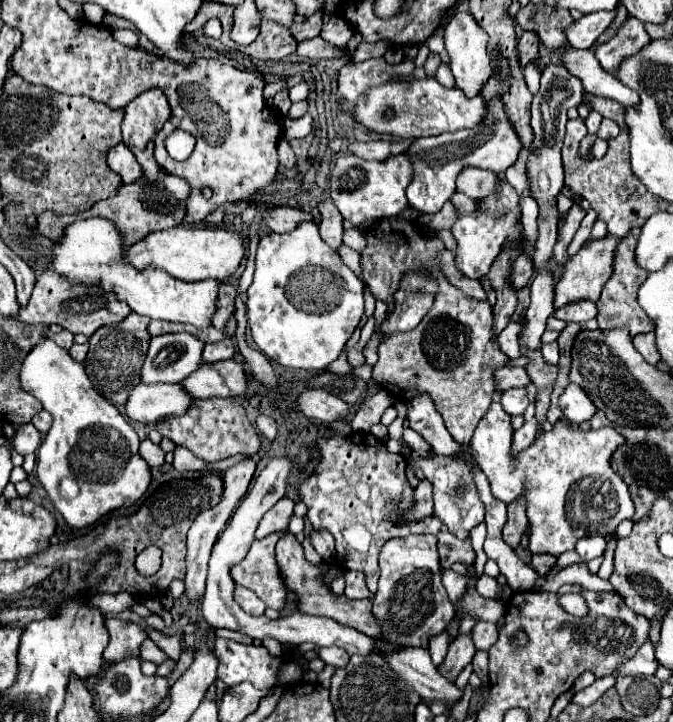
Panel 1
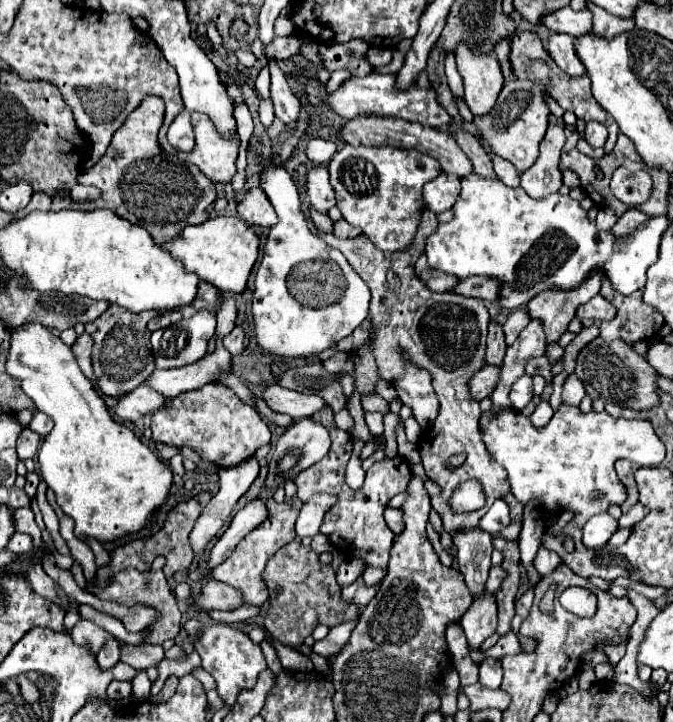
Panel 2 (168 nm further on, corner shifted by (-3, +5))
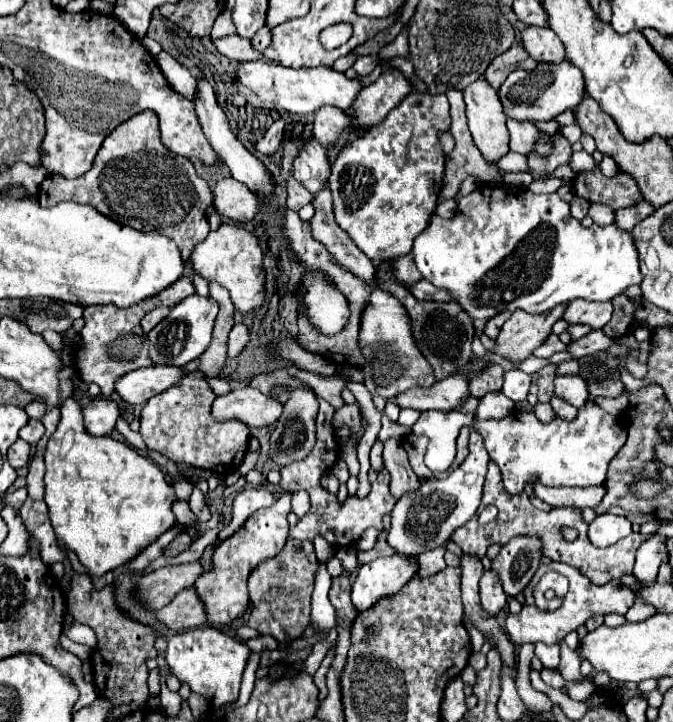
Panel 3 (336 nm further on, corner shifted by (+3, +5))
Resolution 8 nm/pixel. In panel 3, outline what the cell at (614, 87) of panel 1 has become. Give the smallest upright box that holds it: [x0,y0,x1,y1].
[522,27,566,63]

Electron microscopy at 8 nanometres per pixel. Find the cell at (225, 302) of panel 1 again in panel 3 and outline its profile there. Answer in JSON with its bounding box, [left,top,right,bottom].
[74,275,196,397]

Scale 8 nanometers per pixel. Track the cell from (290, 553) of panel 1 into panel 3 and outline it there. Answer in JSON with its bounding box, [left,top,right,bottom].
[248,539,318,643]

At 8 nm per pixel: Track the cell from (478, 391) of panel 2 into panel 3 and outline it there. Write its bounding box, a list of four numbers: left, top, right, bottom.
[396,375,470,411]

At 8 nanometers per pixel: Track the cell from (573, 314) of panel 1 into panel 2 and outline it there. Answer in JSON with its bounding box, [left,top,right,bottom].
[576,295,616,321]

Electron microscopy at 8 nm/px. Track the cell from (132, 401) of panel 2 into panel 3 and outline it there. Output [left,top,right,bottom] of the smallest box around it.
[84,399,122,435]

